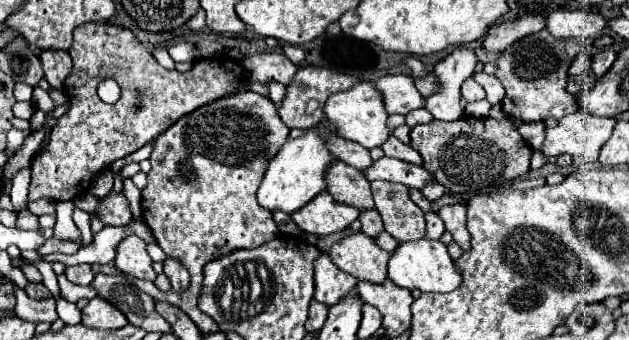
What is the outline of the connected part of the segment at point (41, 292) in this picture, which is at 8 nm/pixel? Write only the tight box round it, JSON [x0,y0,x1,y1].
[24,282,50,300]

